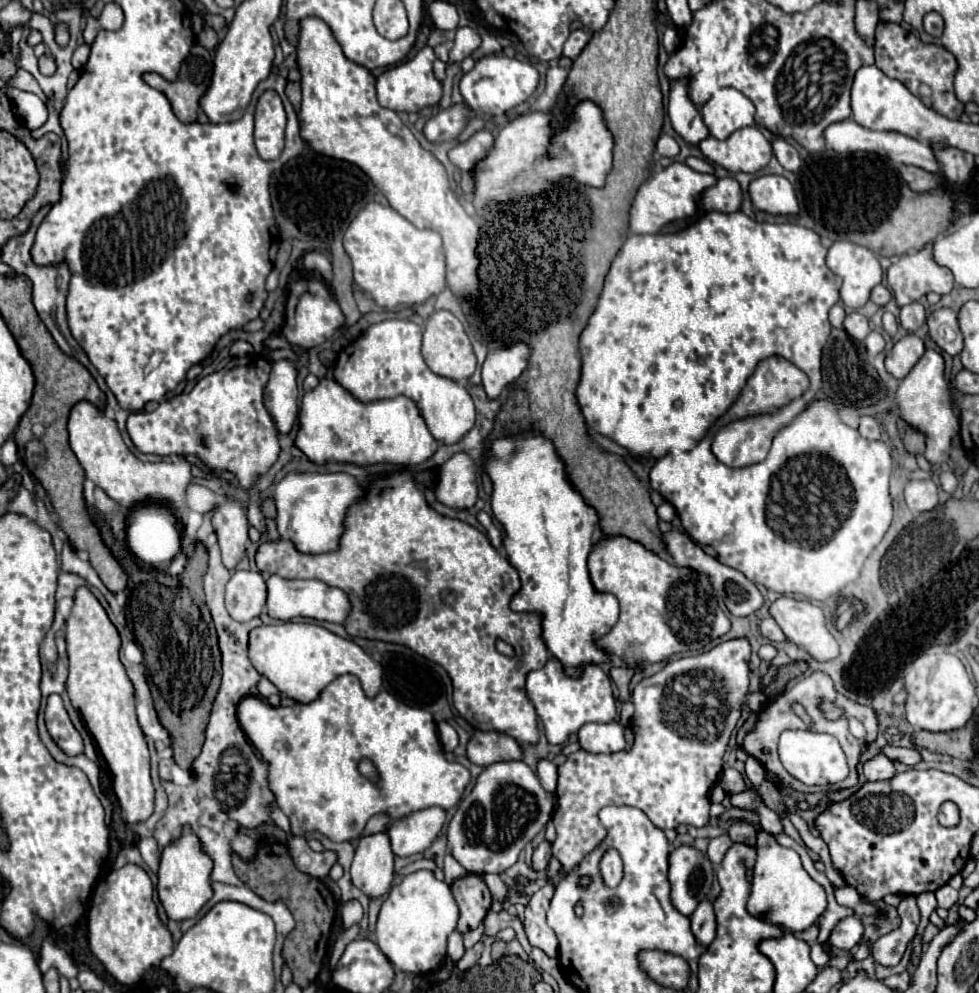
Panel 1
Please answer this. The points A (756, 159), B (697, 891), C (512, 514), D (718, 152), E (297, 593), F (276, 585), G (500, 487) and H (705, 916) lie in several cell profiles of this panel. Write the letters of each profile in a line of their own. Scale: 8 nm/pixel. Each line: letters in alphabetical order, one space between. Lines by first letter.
A D
B
C G
E F
H

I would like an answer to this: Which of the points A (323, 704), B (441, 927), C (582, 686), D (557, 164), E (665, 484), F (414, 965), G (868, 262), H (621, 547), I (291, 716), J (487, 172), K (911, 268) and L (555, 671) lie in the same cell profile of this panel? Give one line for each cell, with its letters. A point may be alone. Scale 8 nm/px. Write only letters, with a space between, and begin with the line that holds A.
A I
B F
C L
D J
E
G
H
K

